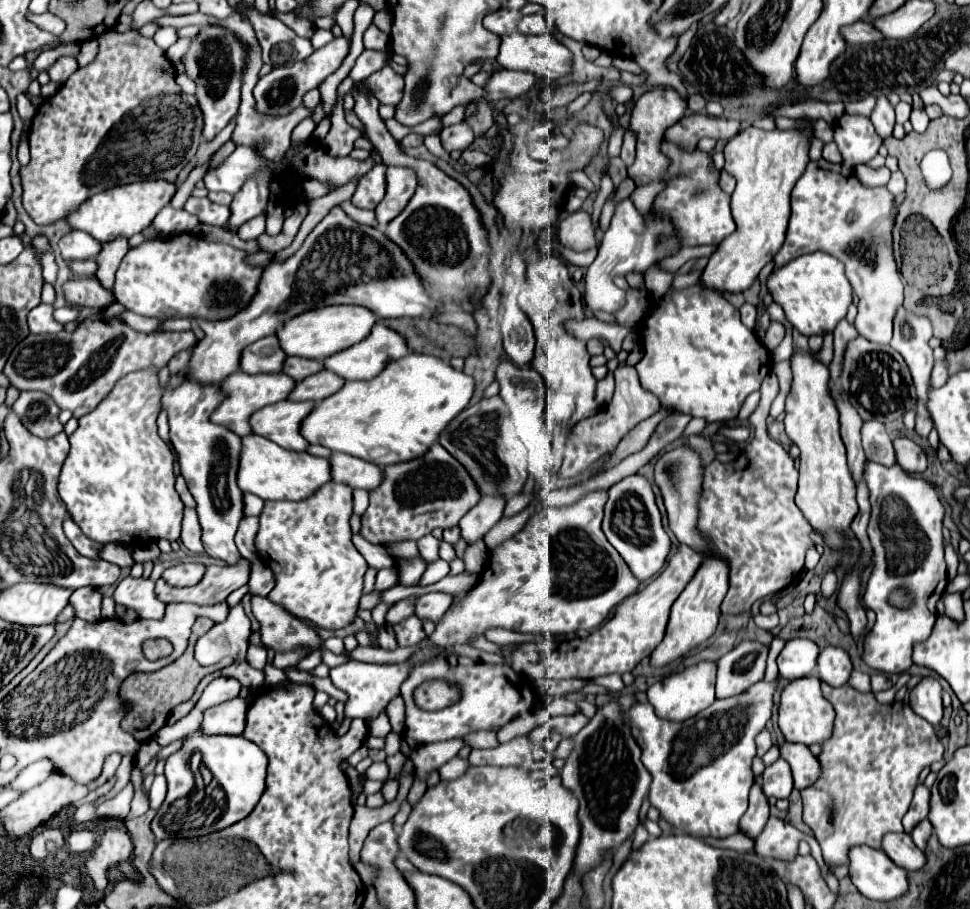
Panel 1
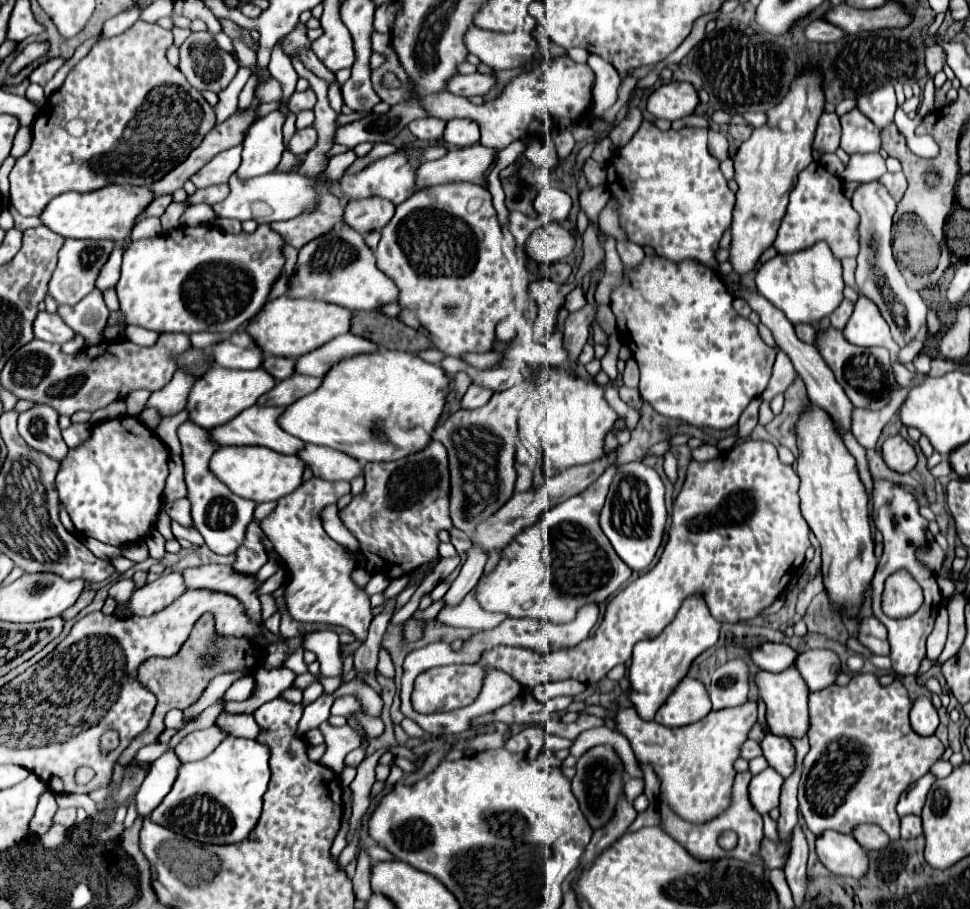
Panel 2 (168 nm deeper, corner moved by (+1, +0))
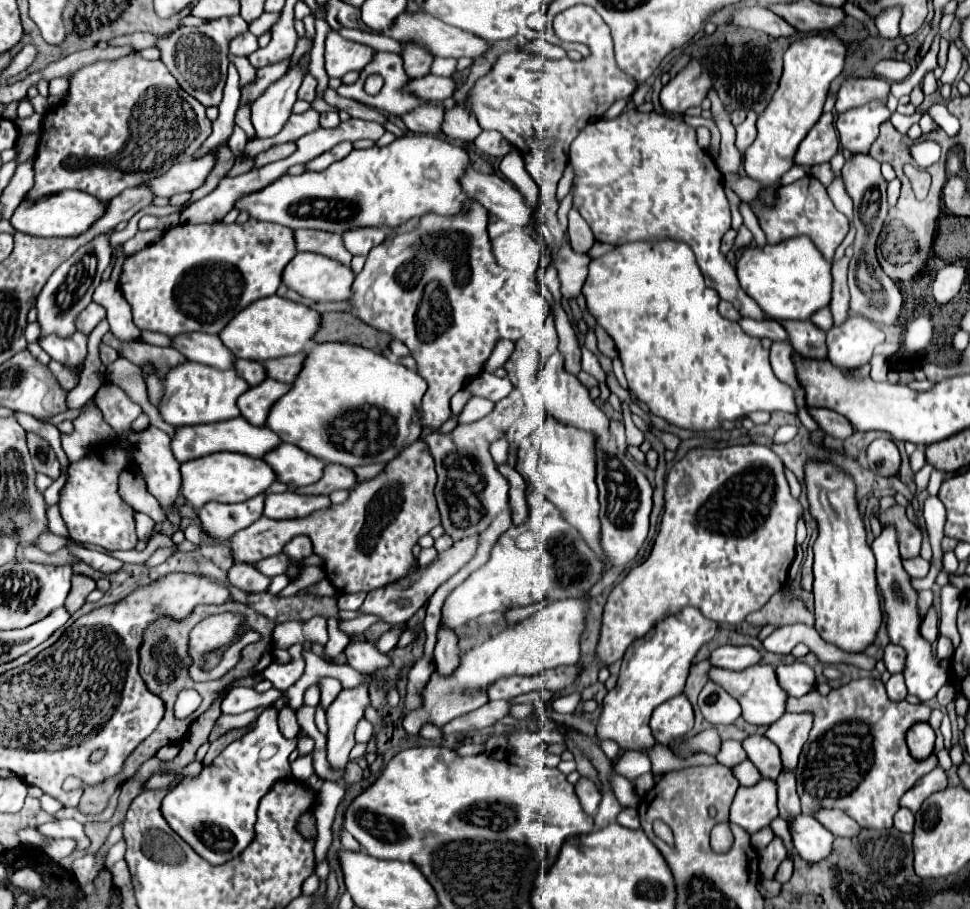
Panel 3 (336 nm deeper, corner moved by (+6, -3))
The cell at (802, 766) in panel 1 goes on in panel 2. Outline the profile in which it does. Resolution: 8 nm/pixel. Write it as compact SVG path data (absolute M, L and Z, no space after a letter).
M767 734L761 742L759 742L763 756L767 760L767 764L777 770L783 778L791 776L793 768L795 768L795 748L791 748L791 742L783 736L775 736L775 734Z

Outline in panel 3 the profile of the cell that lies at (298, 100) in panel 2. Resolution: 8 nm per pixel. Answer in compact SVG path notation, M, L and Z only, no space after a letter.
M308 73L308 75L304 77L300 89L298 89L298 99L304 99L304 101L308 101L308 103L316 101L316 85L318 85L316 79Z

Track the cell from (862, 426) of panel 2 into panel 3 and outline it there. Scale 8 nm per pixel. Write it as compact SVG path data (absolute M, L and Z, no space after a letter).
M810 409L810 415L818 421L818 425L822 427L822 431L826 435L832 435L836 439L848 439L852 437L856 431L854 427L850 427L850 421L844 415L838 415L836 411L830 409Z

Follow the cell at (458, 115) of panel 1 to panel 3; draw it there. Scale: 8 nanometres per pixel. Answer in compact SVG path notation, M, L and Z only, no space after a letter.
M358 227L356 231L346 231L342 239L352 255L368 255L372 247L384 241L386 233L386 227Z

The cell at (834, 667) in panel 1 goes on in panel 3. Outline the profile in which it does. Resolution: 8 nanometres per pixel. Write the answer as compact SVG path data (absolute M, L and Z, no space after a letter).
M794 661L792 665L778 665L776 675L790 697L802 697L808 691L816 689L814 669L802 661Z

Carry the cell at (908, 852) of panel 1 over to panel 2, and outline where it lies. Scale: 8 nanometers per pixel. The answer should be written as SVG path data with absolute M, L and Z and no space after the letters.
M859 824L851 830L851 836L865 848L865 850L879 850L883 844L887 844L889 836L873 824Z

